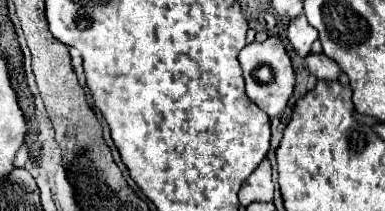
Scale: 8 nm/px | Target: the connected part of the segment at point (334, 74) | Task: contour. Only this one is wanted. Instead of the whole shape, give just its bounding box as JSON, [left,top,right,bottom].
[307,53,341,81]

